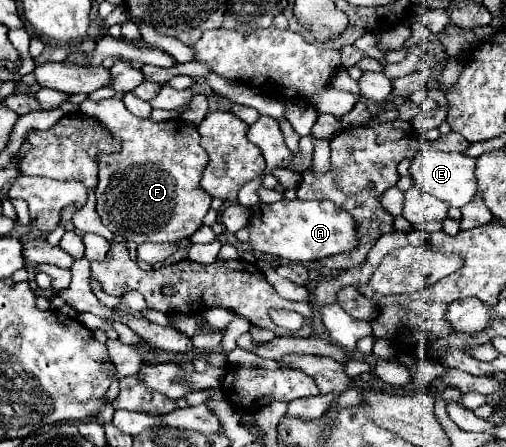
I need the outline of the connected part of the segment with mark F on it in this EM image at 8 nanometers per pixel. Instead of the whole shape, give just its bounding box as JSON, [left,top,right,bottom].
[80,99,212,243]

